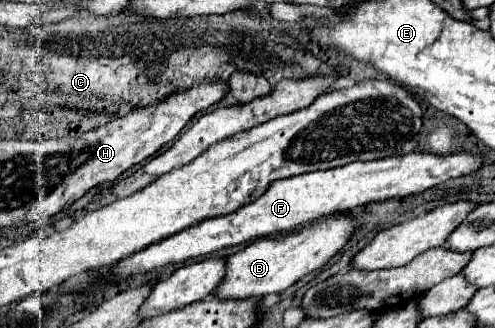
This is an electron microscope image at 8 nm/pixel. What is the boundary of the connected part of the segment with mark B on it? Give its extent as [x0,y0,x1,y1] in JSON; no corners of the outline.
[215,216,359,298]

